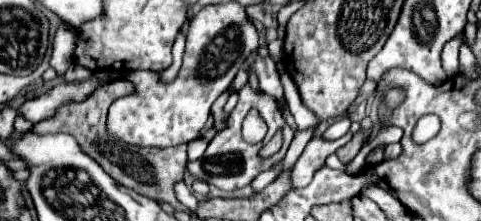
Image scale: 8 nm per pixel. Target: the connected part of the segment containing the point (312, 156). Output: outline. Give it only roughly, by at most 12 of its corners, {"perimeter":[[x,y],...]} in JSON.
{"perimeter":[[351,132],[337,140],[321,134],[309,140],[291,174],[295,188],[307,186],[327,156],[347,144]]}

